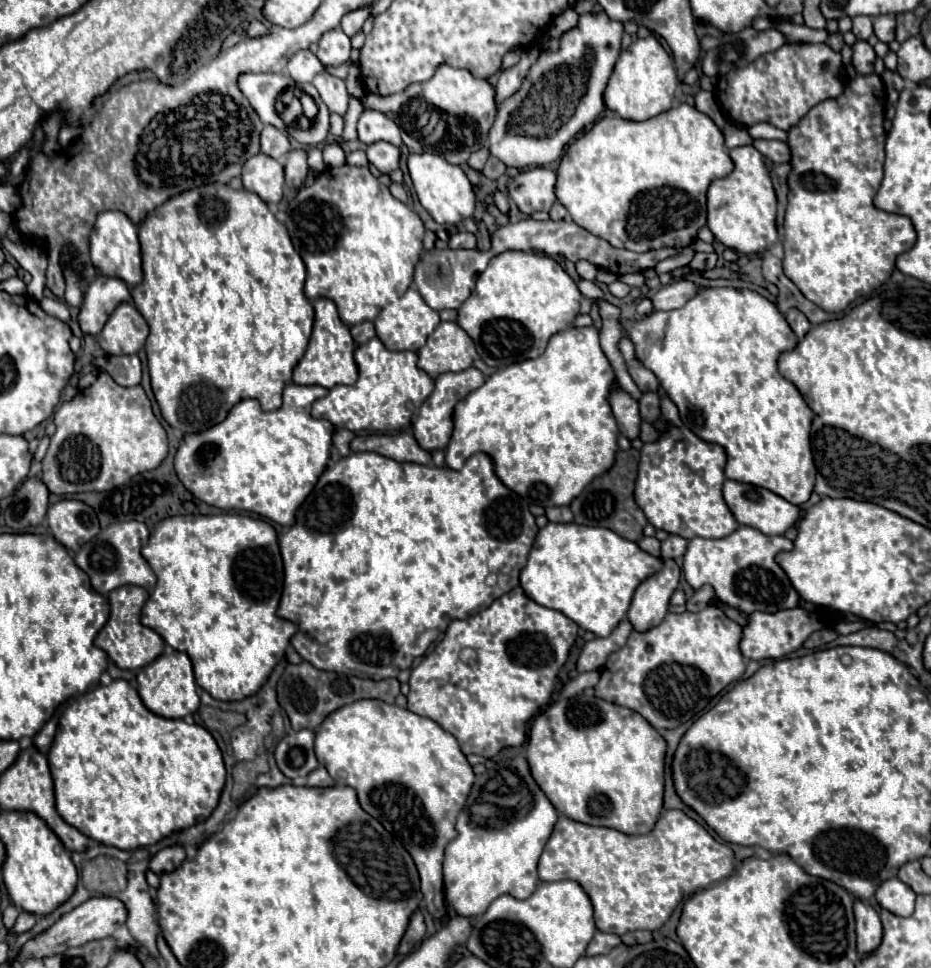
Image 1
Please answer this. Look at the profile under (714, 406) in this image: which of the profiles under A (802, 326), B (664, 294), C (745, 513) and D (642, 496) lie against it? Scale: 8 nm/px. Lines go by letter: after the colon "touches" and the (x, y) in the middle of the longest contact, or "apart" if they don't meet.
A: touches (790, 327)
B: touches (677, 308)
C: touches (764, 488)
D: touches (710, 442)

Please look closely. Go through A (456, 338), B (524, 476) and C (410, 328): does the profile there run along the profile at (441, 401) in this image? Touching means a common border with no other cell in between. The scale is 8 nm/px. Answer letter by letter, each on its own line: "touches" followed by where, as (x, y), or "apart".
A: touches (454, 371)
B: touches (454, 407)
C: apart

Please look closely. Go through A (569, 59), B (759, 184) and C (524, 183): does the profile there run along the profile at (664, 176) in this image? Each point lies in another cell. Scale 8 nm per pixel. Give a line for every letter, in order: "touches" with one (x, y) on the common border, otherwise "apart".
A: touches (576, 137)
B: touches (713, 180)
C: touches (554, 184)

